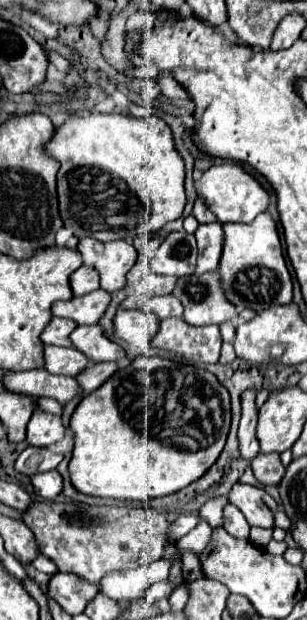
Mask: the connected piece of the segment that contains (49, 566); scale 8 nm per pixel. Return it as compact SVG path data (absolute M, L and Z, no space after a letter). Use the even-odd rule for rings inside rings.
M39 554L31 564L33 564L39 572L45 572L45 574L55 574L55 572L57 572L57 568L53 566L53 562L51 562L49 558L45 558L43 554Z

